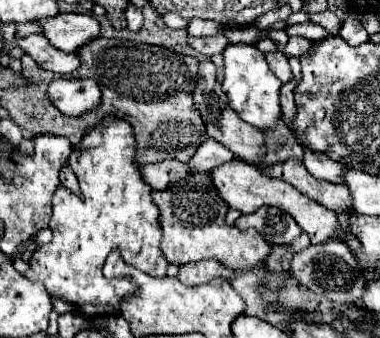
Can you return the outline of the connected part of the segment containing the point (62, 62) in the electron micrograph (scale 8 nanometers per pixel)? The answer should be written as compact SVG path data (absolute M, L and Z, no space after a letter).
M44 35L22 37L22 39L18 39L16 45L46 71L52 71L58 75L68 75L80 67L78 55L60 53L58 49L52 49L52 45L48 45L48 41L44 41Z

